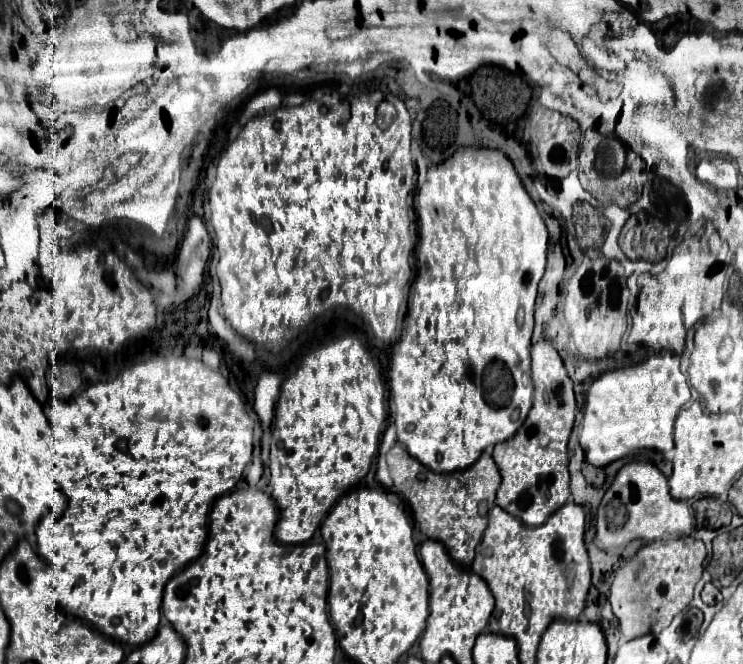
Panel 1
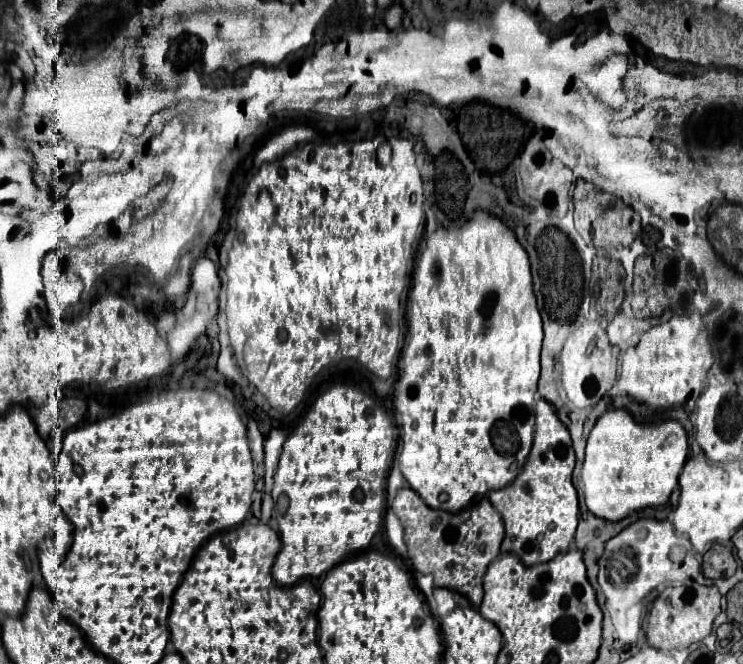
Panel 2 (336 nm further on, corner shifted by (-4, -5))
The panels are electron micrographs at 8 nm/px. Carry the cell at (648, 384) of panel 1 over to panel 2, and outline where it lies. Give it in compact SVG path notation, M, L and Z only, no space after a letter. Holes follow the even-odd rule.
M623 409L603 413L587 439L581 471L589 513L605 521L623 521L647 507L667 505L687 455L687 433L677 421L639 425Z

